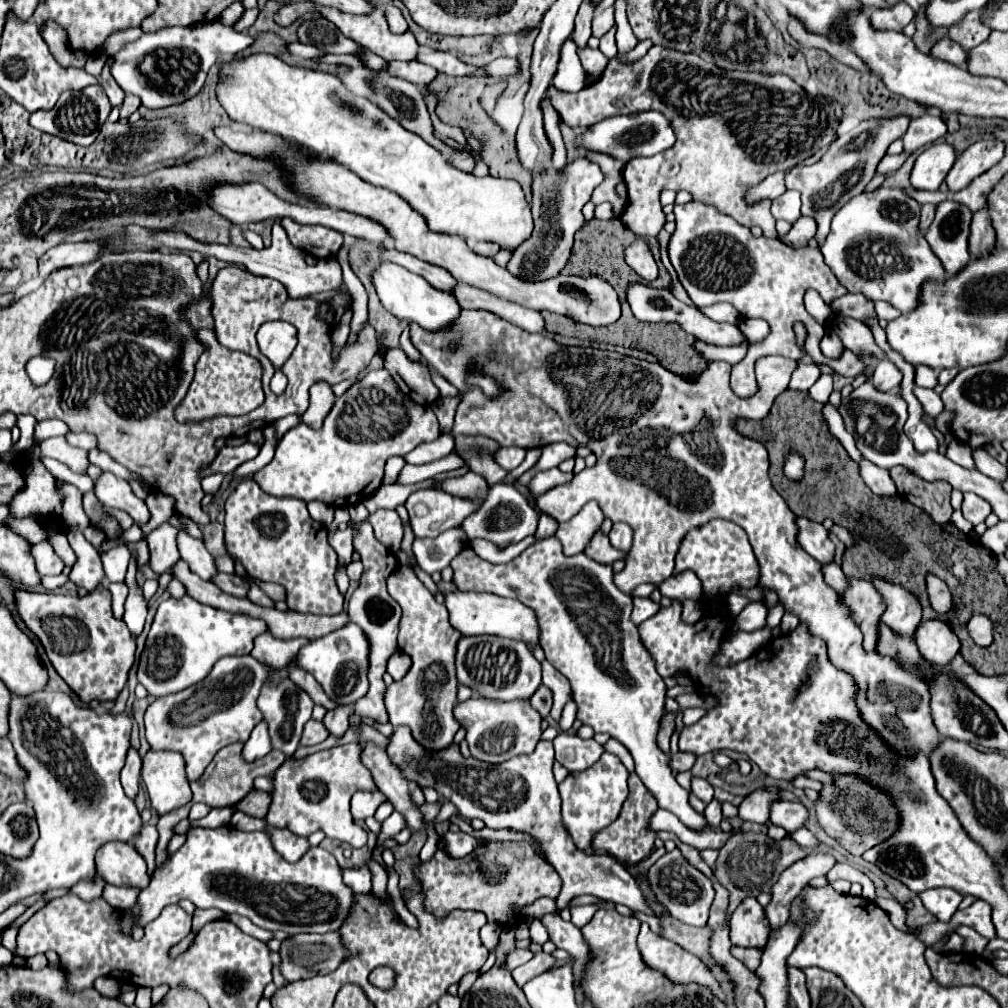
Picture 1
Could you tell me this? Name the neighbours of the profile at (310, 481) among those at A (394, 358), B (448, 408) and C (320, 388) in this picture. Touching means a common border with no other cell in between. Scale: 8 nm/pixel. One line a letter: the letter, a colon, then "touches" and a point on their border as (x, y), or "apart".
A: touches (404, 392)
B: touches (436, 419)
C: touches (323, 419)

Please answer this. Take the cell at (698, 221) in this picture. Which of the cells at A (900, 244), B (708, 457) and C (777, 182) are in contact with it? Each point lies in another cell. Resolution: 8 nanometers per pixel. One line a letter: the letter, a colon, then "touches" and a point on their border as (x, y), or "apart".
A: touches (831, 270)
B: touches (755, 374)
C: apart

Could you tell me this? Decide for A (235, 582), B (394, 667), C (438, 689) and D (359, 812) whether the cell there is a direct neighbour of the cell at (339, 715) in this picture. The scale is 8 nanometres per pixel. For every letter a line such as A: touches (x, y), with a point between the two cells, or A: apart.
A: apart
B: apart
C: apart
D: apart

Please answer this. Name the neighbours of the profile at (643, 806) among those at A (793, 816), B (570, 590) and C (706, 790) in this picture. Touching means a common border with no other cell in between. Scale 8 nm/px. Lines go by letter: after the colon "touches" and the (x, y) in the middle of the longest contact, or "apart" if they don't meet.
A: apart
B: touches (647, 788)
C: apart

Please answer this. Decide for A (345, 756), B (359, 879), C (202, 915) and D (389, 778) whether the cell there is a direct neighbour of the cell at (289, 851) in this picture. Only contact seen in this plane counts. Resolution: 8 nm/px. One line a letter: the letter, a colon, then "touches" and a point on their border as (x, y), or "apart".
A: touches (289, 832)
B: apart
C: apart
D: apart

